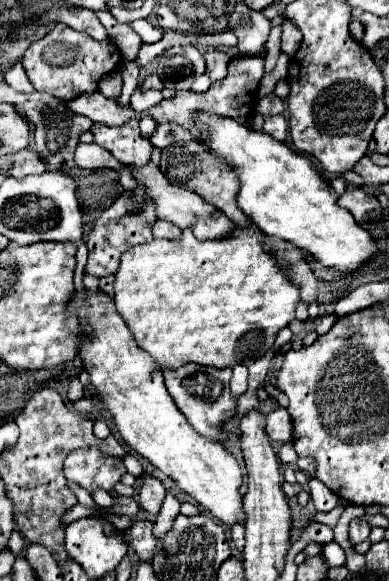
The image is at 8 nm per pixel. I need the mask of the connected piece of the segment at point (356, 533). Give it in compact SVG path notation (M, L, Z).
M357 518L349 524L349 544L355 546L359 542L365 542L369 538L371 526L365 522L365 518Z

